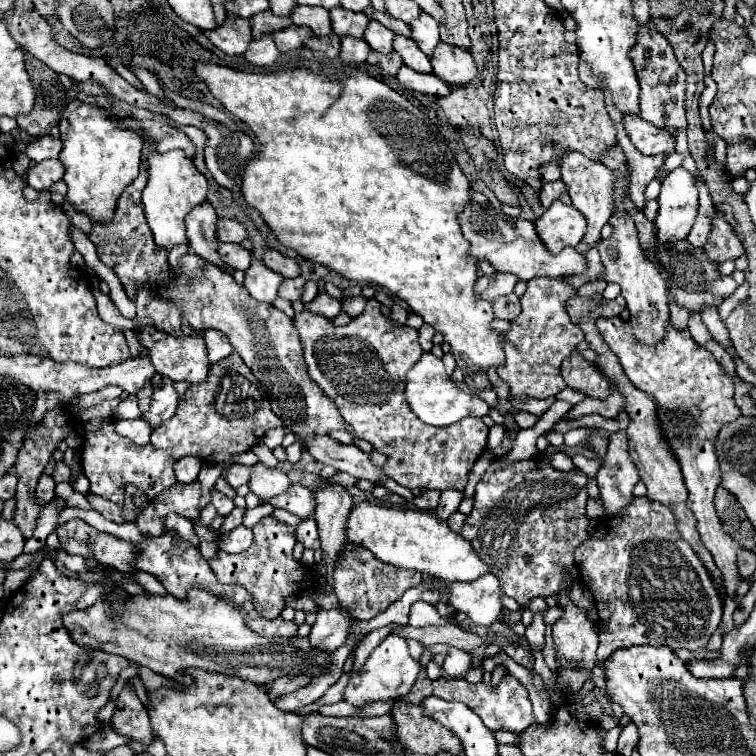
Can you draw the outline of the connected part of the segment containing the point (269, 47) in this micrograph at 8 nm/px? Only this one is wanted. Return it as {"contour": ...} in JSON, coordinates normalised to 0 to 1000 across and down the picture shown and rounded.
{"contour":[[[347,46],[344,52],[336,52],[333,60],[328,60],[323,75],[333,86],[354,89],[354,86],[362,86],[365,83],[365,78],[370,75],[370,67],[365,65],[365,60],[360,54],[360,46]]]}

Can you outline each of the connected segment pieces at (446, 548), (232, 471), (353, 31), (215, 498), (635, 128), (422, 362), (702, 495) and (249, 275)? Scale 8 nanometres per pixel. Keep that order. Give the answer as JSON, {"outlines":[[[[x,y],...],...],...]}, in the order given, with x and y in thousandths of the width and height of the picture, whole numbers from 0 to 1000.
{"outlines":[[[[476,663],[466,671],[466,679],[460,681],[458,716],[492,729],[497,739],[513,747],[529,753],[548,753],[590,771],[627,769],[630,763],[648,758],[640,742],[635,742],[635,737],[627,731],[624,721],[614,716],[614,710],[601,705],[582,687],[577,687],[574,679],[553,673],[524,673],[492,663]]],[[[307,615],[296,626],[296,634],[312,647],[312,644],[317,644],[317,642],[323,642],[323,639],[331,636],[331,618],[325,618],[325,615]]],[[[455,9],[437,12],[437,28],[439,28],[439,41],[447,49],[466,46],[474,52],[481,46],[481,38],[489,30],[489,25],[481,17],[466,17],[466,15],[458,15]]],[[[280,649],[280,663],[278,663],[278,665],[286,671],[288,681],[294,681],[294,684],[299,684],[299,681],[310,673],[307,660],[296,657],[296,655],[294,655],[294,652],[288,652],[288,649]]],[[[825,155],[823,165],[836,192],[849,205],[876,205],[892,200],[892,184],[884,179],[881,171],[870,171],[862,163],[849,160],[847,155]]],[[[561,467],[553,480],[537,493],[537,533],[542,536],[545,546],[574,565],[590,565],[598,562],[614,552],[640,552],[648,538],[643,530],[638,530],[635,525],[627,525],[622,520],[614,520],[603,512],[603,507],[598,507],[598,501],[590,496],[587,480],[585,475],[577,475],[571,467]]],[[[820,419],[791,422],[791,435],[823,480],[831,501],[852,520],[860,520],[870,530],[870,549],[886,594],[894,599],[902,618],[905,639],[910,647],[910,673],[921,684],[921,700],[931,724],[942,731],[950,753],[960,769],[960,787],[974,790],[974,776],[979,774],[974,731],[979,721],[955,700],[952,687],[944,673],[944,649],[952,642],[952,618],[947,607],[947,573],[952,562],[979,552],[979,541],[971,533],[971,507],[955,491],[944,470],[929,462],[910,440],[910,435],[897,438],[884,427],[881,446],[868,456],[852,456],[841,451],[836,430],[825,427]]],[[[333,335],[333,348],[325,356],[325,366],[323,366],[323,380],[344,398],[360,401],[365,396],[365,385],[373,374],[373,366],[362,358],[357,358],[344,343],[336,340]]]]}

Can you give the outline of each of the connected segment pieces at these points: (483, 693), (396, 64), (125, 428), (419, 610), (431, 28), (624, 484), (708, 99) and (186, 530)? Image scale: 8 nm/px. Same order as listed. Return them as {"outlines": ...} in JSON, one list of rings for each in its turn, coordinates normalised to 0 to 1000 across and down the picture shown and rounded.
{"outlines":[[[[582,896],[574,901],[574,919],[587,925],[587,927],[611,927],[614,933],[619,933],[638,954],[646,964],[651,967],[677,967],[677,970],[690,970],[704,954],[704,930],[698,925],[698,914],[677,896],[667,896],[659,906],[659,911],[653,914],[648,906],[643,903],[619,903],[614,898],[598,898],[598,896]]],[[[492,67],[489,75],[487,75],[487,83],[505,89],[505,91],[513,94],[516,99],[524,99],[524,94],[532,89],[532,75],[529,75],[524,67],[519,67],[519,70],[513,70],[513,73],[505,73],[505,70]]],[[[177,554],[177,557],[153,557],[151,567],[153,567],[156,575],[169,578],[169,581],[175,581],[177,586],[183,586],[188,591],[198,586],[201,567],[198,567],[198,562],[190,554],[188,557],[185,554]]],[[[553,795],[550,800],[542,803],[542,827],[545,829],[563,829],[563,827],[589,828],[589,827],[607,827],[602,817],[582,816],[577,803]]],[[[556,17],[556,22],[542,30],[542,38],[545,38],[545,46],[542,49],[569,75],[571,67],[574,67],[574,62],[582,57],[579,28],[574,22],[569,22],[566,17]]],[[[825,570],[807,575],[804,602],[788,634],[791,634],[802,681],[815,681],[828,668],[833,668],[836,644],[844,636],[844,623],[831,602],[831,583]]],[[[939,99],[931,102],[931,120],[929,120],[929,128],[926,128],[926,155],[929,155],[929,165],[934,173],[942,173],[942,165],[939,165],[939,157],[937,157],[937,142],[942,136],[947,126],[947,110],[942,107]]],[[[225,679],[217,687],[217,692],[220,692],[222,700],[230,700],[233,702],[235,713],[246,713],[254,721],[262,721],[262,710],[257,705],[257,692],[254,689],[243,689],[243,684],[233,684],[233,679]]]]}

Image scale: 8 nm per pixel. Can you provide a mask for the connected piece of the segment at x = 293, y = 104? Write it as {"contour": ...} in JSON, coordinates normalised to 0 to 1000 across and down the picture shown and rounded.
{"contour":[[[259,83],[257,97],[265,107],[270,107],[278,118],[278,123],[294,136],[294,142],[312,152],[320,163],[325,163],[339,184],[341,184],[341,210],[333,210],[320,231],[320,258],[323,266],[336,274],[349,295],[360,303],[365,316],[389,329],[399,343],[423,348],[466,372],[479,372],[479,374],[492,374],[511,380],[516,388],[537,398],[545,409],[545,414],[556,417],[566,430],[571,430],[579,440],[587,443],[587,451],[595,456],[598,470],[603,475],[603,483],[616,493],[630,493],[635,488],[646,485],[661,485],[667,480],[667,464],[664,454],[669,451],[659,438],[648,435],[648,425],[653,422],[651,417],[651,401],[648,398],[635,398],[627,393],[627,374],[632,372],[632,353],[630,348],[619,340],[619,319],[614,319],[606,298],[606,282],[614,276],[614,271],[622,266],[622,242],[608,226],[601,202],[595,200],[590,184],[582,179],[577,165],[569,163],[561,147],[548,142],[540,131],[526,126],[521,118],[508,112],[505,107],[497,107],[481,94],[468,94],[463,99],[455,99],[452,107],[439,107],[431,99],[418,99],[407,91],[378,91],[373,97],[325,97],[325,94],[312,94],[304,89],[294,89],[286,83]]]}

